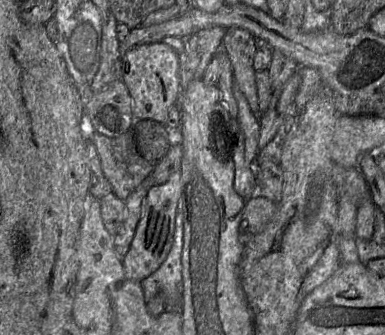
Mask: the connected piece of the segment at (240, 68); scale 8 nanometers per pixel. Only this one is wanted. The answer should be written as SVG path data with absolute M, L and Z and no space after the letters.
M228 28L222 40L222 50L227 55L233 82L247 99L250 109L257 115L259 110L253 59L258 40L247 30Z

